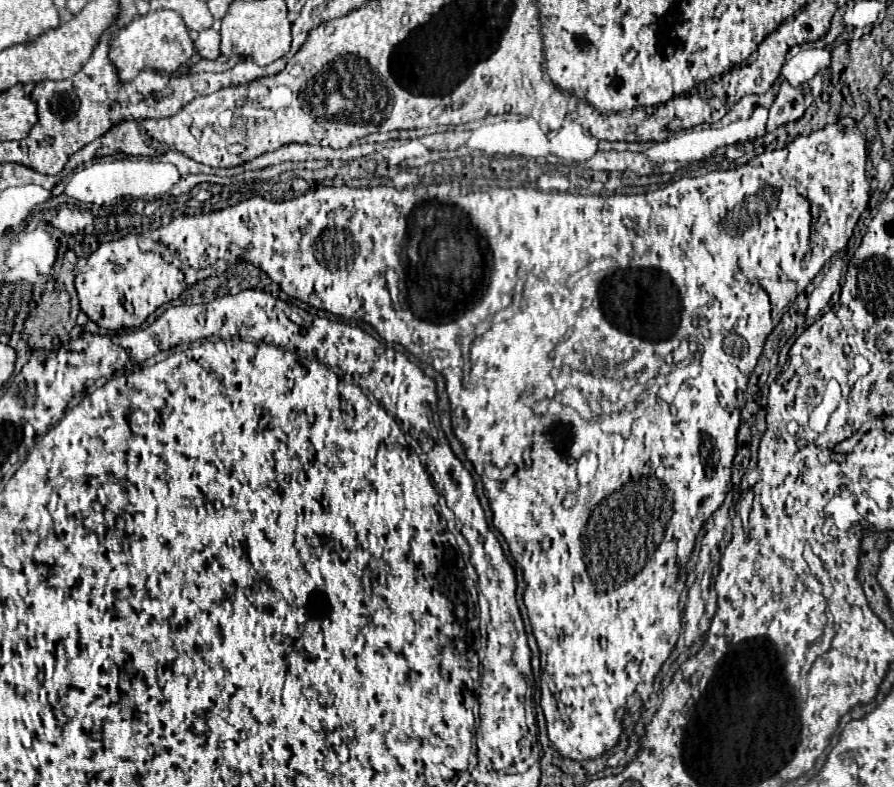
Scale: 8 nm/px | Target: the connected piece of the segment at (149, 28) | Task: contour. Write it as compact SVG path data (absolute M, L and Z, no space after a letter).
M167 9L149 11L141 17L135 17L129 25L115 31L109 41L109 59L117 67L121 83L133 81L143 69L173 73L175 69L179 69L179 65L189 61L193 53L193 41L187 27L183 25L183 19L179 17L179 13Z

